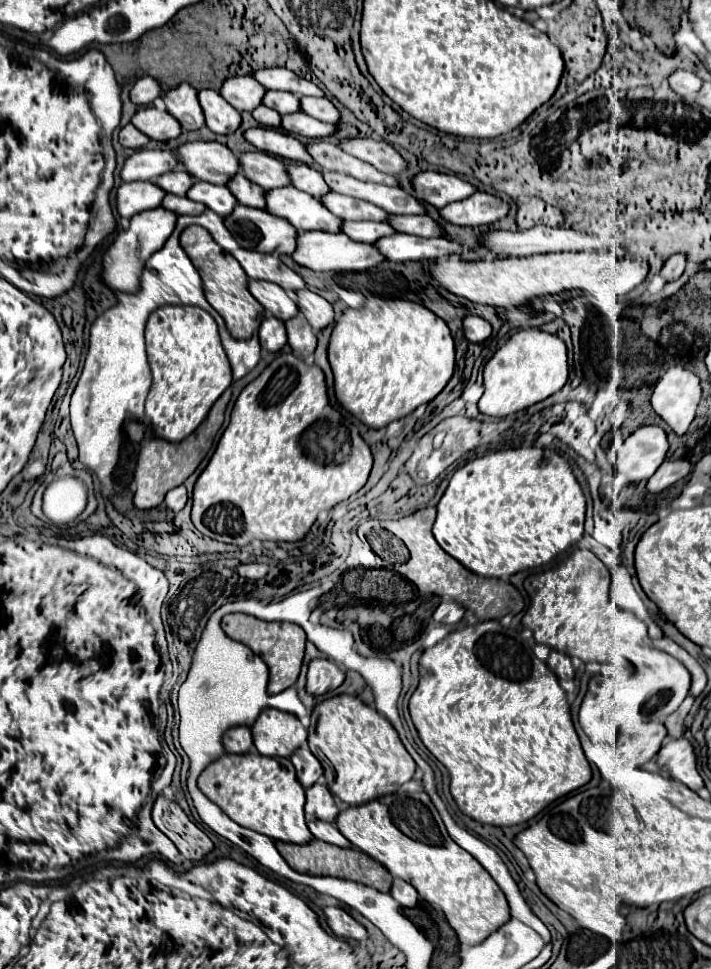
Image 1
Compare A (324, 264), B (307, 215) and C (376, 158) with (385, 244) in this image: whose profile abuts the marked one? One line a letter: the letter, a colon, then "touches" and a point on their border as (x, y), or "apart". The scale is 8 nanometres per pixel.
A: touches (379, 252)
B: apart
C: apart

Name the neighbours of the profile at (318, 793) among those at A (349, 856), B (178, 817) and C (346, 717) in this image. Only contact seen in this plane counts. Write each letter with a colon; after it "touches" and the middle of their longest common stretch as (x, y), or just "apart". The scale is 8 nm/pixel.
A: apart
B: apart
C: touches (332, 794)

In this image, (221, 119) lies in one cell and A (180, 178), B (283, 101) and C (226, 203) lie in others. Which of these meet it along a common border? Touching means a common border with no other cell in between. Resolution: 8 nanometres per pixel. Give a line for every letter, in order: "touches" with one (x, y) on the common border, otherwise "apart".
A: apart
B: apart
C: apart

